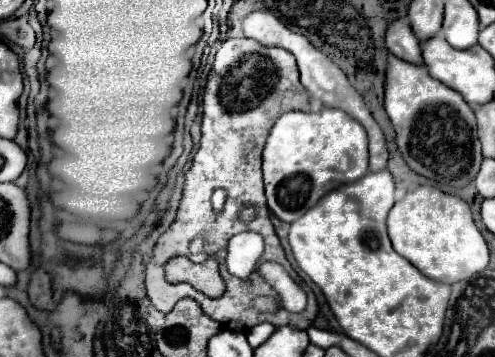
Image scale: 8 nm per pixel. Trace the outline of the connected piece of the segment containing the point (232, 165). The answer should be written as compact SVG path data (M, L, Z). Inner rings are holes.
M226 39L216 57L214 65L208 75L208 83L204 89L204 117L202 117L202 141L200 149L194 155L192 167L186 171L184 179L184 189L182 189L182 199L178 207L178 215L174 223L168 227L166 233L160 235L158 243L152 249L152 259L146 267L146 289L148 297L154 303L154 307L162 313L170 313L178 299L182 297L192 297L200 303L204 313L222 323L224 327L230 327L230 331L250 331L258 323L272 323L274 327L280 325L290 325L294 329L308 329L316 315L318 315L318 305L312 295L312 291L300 281L300 285L308 293L308 307L302 313L288 313L280 309L276 315L270 313L258 313L252 309L252 297L256 295L272 295L276 297L276 291L262 279L262 277L252 277L248 281L238 279L228 273L226 269L226 247L232 235L242 233L242 231L256 231L264 237L264 253L262 261L278 261L280 265L286 265L286 271L296 279L296 271L290 267L284 249L274 233L274 227L268 217L268 207L266 207L266 197L264 197L264 183L262 183L262 149L268 139L268 133L274 125L274 121L292 109L300 111L310 111L310 99L308 91L302 87L298 79L298 67L296 59L276 47L264 47L254 39ZM254 101L254 105L250 105ZM222 203L222 211L214 211L214 205ZM252 203L256 207L256 217L250 223L240 221L240 211L244 205ZM202 237L204 239L204 251L190 254L190 243ZM182 255L188 257L195 263L202 263L208 255L216 255L220 261L220 275L226 281L226 293L218 299L210 299L202 295L198 289L192 285L172 285L164 281L164 265L170 257Z

